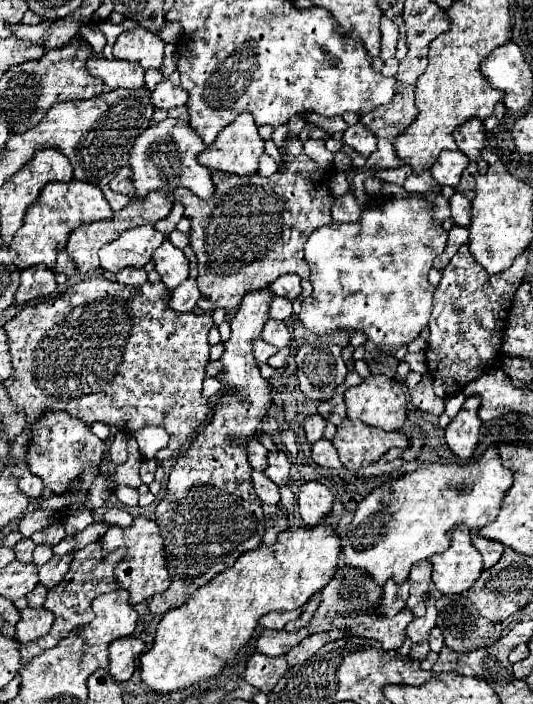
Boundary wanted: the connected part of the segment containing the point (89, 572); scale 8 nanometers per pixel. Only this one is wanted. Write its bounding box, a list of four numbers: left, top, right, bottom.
[20,541,126,665]

